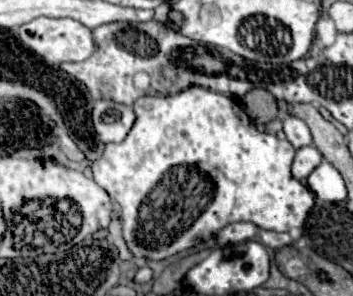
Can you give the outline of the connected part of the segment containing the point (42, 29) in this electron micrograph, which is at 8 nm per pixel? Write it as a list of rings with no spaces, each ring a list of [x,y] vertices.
[[[38,17],[20,27],[20,37],[48,63],[84,61],[94,53],[92,31],[74,19]]]

